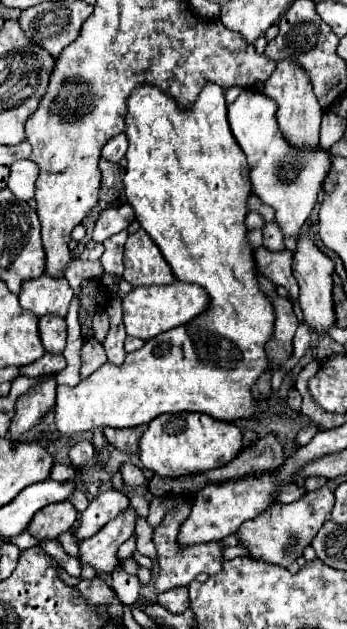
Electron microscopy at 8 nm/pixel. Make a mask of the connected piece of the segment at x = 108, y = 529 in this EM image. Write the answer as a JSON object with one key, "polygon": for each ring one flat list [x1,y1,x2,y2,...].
{"polygon":[[130,506,122,516,116,516,110,520,98,534,94,534,88,540,80,542,80,562,90,564,98,574,112,572,118,562,116,562,116,550,122,542,126,542,134,534,134,524,136,524,136,512]]}

